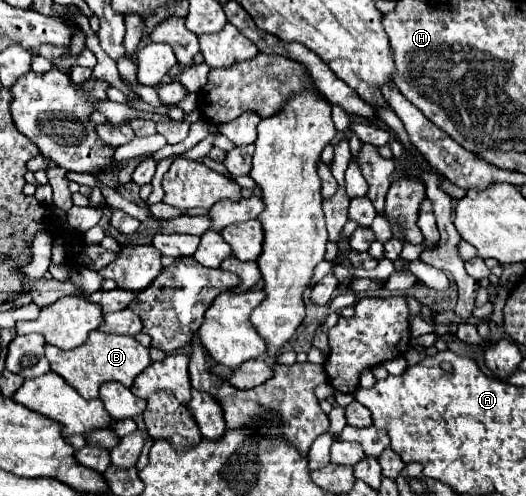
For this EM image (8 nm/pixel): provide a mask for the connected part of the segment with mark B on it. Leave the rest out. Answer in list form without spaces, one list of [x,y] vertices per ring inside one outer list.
[[[99,329],[89,333],[85,345],[79,345],[71,351],[63,351],[59,347],[47,345],[45,347],[45,357],[51,363],[51,371],[59,373],[85,399],[97,399],[99,397],[99,387],[105,381],[119,381],[125,387],[131,387],[135,377],[139,373],[143,373],[143,369],[151,363],[149,349],[143,347],[141,343],[137,343],[131,335],[109,335],[109,333],[99,331]]]

